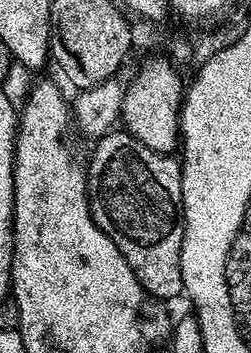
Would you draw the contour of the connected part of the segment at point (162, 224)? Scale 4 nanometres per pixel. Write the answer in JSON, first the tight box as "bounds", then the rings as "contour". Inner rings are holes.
{"bounds":[88,130,186,302],"contour":[[[111,130],[95,144],[98,145],[94,148],[90,164],[88,160],[88,195],[90,213],[96,226],[100,226],[100,230],[104,230],[104,234],[108,234],[112,242],[116,242],[120,254],[124,254],[128,266],[132,266],[144,290],[155,300],[169,302],[178,295],[181,297],[184,289],[180,258],[186,229],[186,220],[182,216],[181,163],[173,155],[144,146],[125,130]]]}

